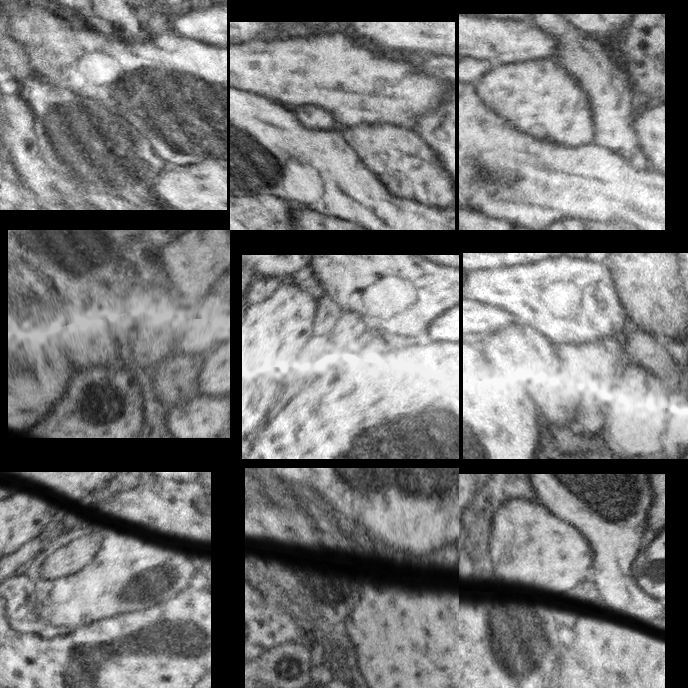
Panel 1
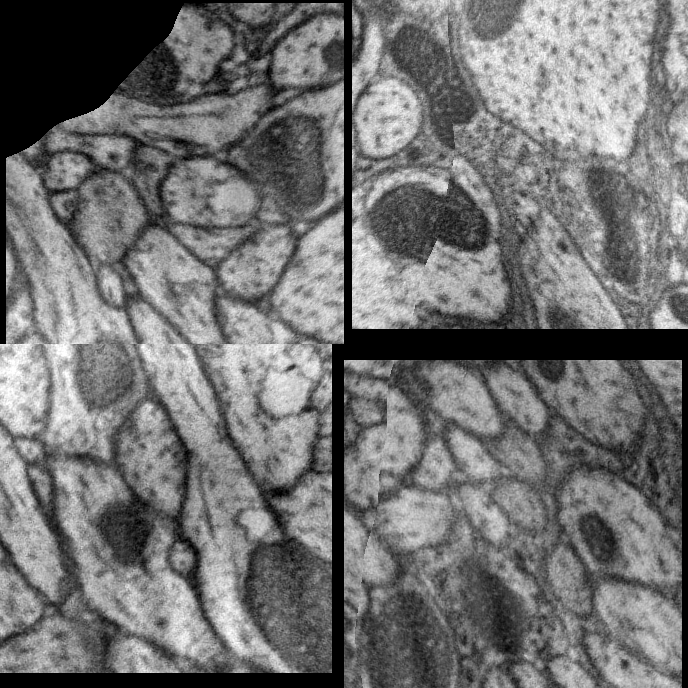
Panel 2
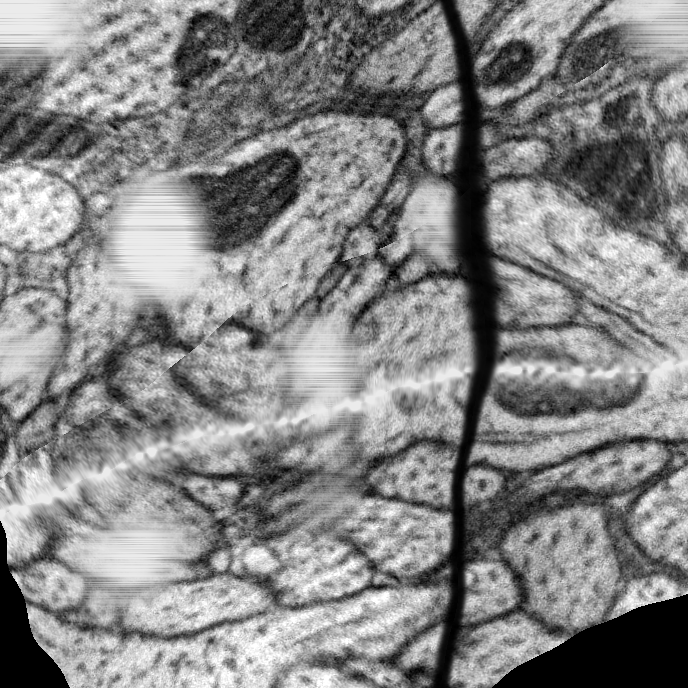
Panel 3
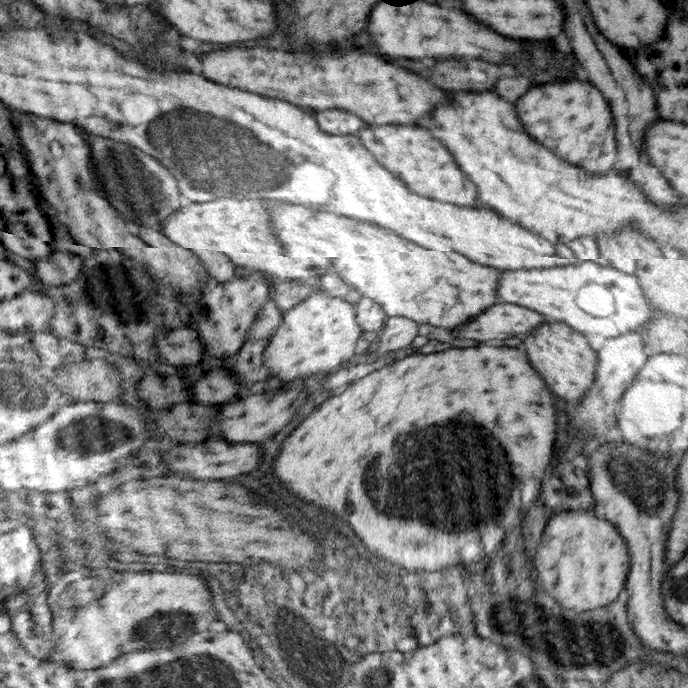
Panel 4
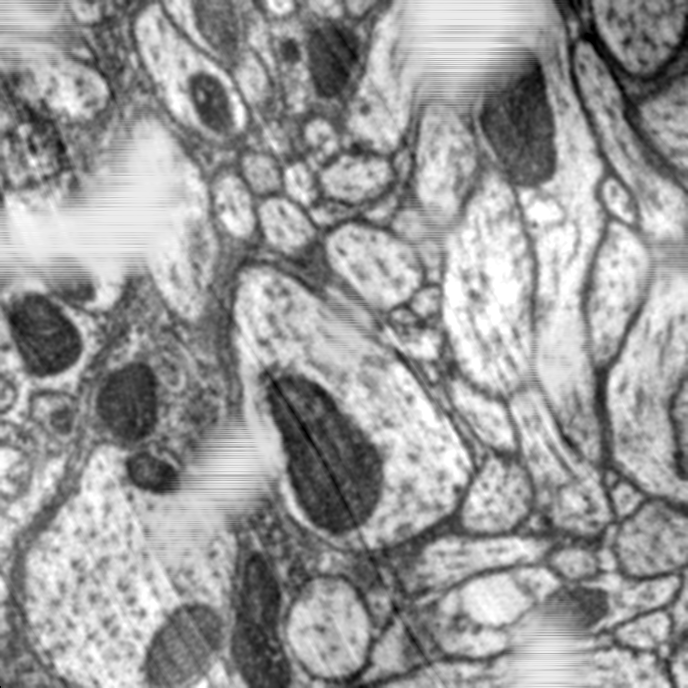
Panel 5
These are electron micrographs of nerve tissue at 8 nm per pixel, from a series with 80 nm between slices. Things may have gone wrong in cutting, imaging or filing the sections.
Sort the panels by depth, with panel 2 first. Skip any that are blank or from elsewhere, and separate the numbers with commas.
2, 1, 4, 5, 3

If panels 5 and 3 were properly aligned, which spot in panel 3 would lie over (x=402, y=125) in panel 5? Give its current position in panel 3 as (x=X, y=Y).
(x=527, y=257)

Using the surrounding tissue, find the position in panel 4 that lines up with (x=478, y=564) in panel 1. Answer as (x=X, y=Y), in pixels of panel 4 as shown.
(x=522, y=569)

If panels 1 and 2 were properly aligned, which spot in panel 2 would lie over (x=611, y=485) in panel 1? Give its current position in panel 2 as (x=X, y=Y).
(x=289, y=151)

